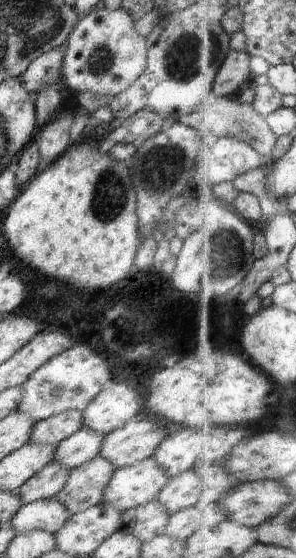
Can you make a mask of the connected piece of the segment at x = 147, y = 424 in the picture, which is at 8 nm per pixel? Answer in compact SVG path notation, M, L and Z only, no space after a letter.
M132 420L104 435L99 456L108 459L116 469L132 466L138 461L154 456L157 446L166 435L166 428L158 426L156 420Z

